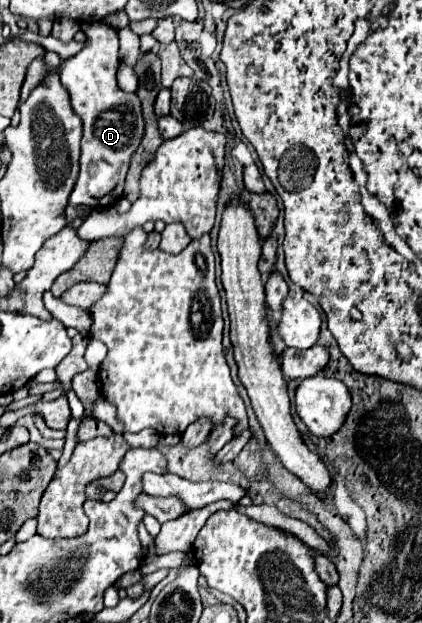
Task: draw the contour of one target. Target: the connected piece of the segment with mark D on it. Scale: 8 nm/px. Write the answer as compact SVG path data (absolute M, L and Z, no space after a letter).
M102 21L84 23L82 29L90 43L80 53L64 61L64 67L60 71L60 81L68 89L72 111L82 119L84 125L80 175L68 203L112 207L118 201L118 187L122 197L128 161L144 135L142 109L136 93L126 93L116 85L116 69L120 65L116 31L106 27Z

